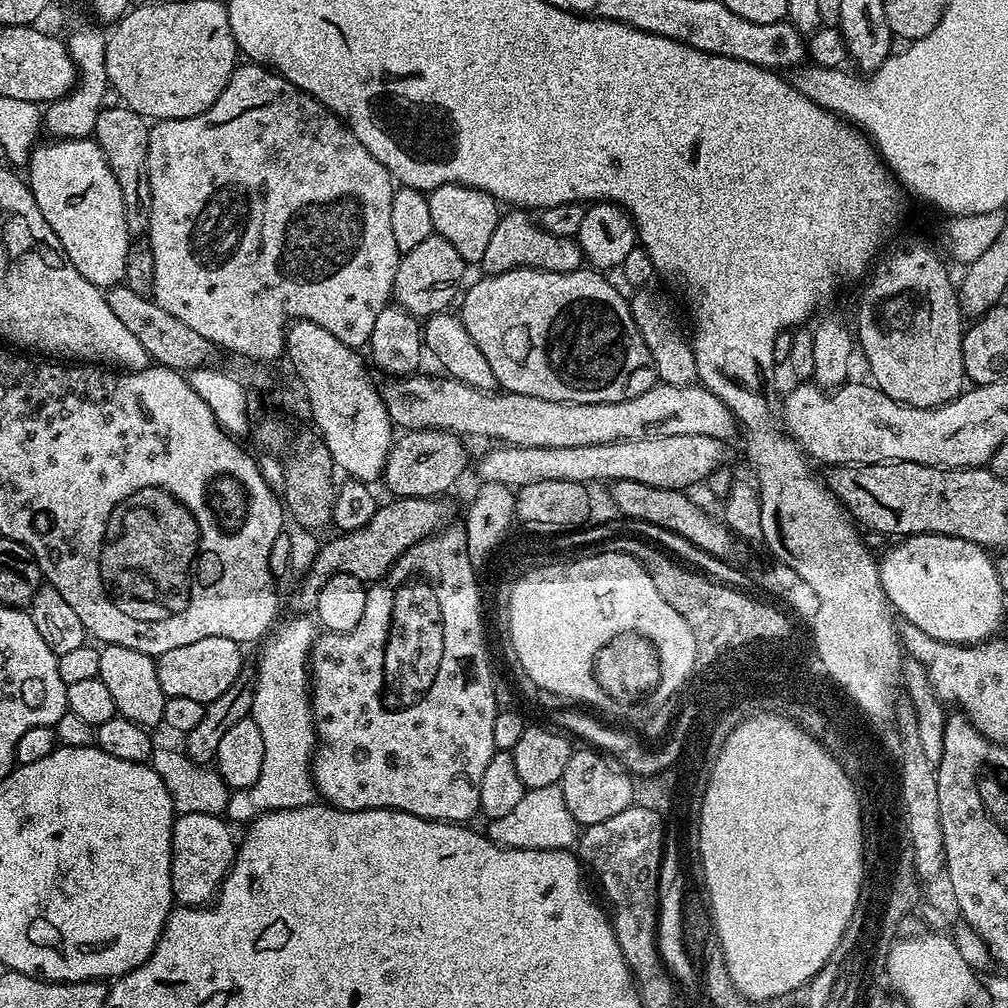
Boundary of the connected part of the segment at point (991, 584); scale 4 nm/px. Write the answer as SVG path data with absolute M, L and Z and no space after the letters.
M938 534L906 536L893 544L896 545L884 557L879 557L880 577L888 601L907 623L918 626L918 630L926 630L930 638L947 644L983 644L999 633L996 631L1004 620L1006 593L1000 585L993 557L988 557L991 555L985 549L957 536Z

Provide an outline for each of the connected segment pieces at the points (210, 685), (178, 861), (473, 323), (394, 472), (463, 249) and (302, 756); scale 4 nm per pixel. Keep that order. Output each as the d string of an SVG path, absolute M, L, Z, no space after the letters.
M201 638L198 642L190 642L190 646L178 646L174 650L166 650L166 654L155 657L158 670L158 682L162 685L165 697L194 698L194 702L207 705L214 698L222 698L230 686L245 671L244 656L241 645L230 638Z
M182 813L172 822L172 898L177 905L198 908L207 905L220 891L224 875L232 869L237 841L219 815Z
M515 268L496 276L482 276L482 279L469 288L462 302L462 310L460 309L462 324L484 354L503 391L529 394L534 398L545 398L546 401L572 401L579 404L582 402L616 402L637 397L638 394L645 393L658 382L651 354L633 318L629 299L626 296L624 298L623 294L603 276L605 275L601 271L593 268L581 268L566 274L558 274L556 271L538 271L536 268Z
M422 428L419 430L408 430L403 433L404 436L395 441L388 455L388 461L384 467L382 484L385 484L396 498L405 496L426 496L429 498L439 497L444 494L447 488L452 488L456 484L456 479L463 474L464 471L469 471L470 460L468 464L468 456L464 453L465 441L457 436L455 432L443 432L437 428Z
M443 184L433 188L427 197L433 233L446 238L446 242L450 242L469 265L479 265L486 254L486 245L494 235L494 226L498 226L502 215L498 201L482 190L461 184Z
M307 615L297 617L297 620L288 620L284 625L281 623L263 641L264 649L256 664L250 715L254 722L258 722L258 730L262 734L262 774L258 774L258 782L254 782L254 786L241 788L229 795L226 811L227 819L237 820L241 826L255 820L262 812L301 808L314 800L310 757L318 741L316 729L312 727L308 666L314 631L313 621Z

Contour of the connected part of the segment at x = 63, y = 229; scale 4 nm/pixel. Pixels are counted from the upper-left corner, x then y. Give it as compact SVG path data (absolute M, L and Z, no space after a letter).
M53 139L48 143L36 144L26 167L34 202L38 202L42 218L50 222L50 230L58 234L58 242L62 242L62 250L78 274L98 289L115 288L125 279L130 243L118 178L114 178L95 139Z

